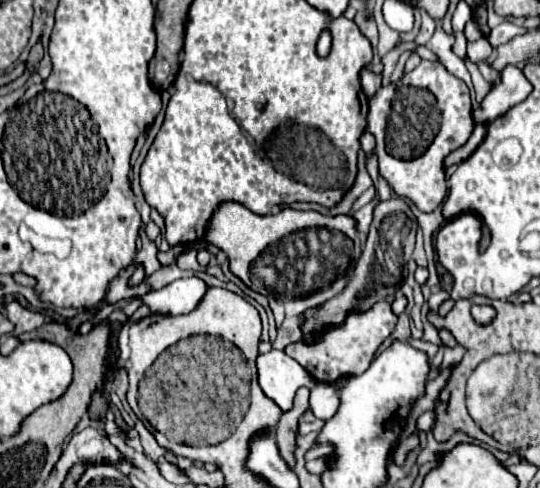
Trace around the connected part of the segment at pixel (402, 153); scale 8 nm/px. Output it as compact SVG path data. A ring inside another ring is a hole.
M422 61L414 71L404 73L400 81L382 87L374 101L370 103L368 111L368 131L376 139L376 153L380 163L380 175L386 179L386 183L392 187L392 191L400 197L410 199L420 211L430 213L434 211L446 197L448 185L442 169L442 161L448 153L462 147L468 137L474 131L474 119L472 119L472 99L466 83L452 75L442 63L434 61Z

